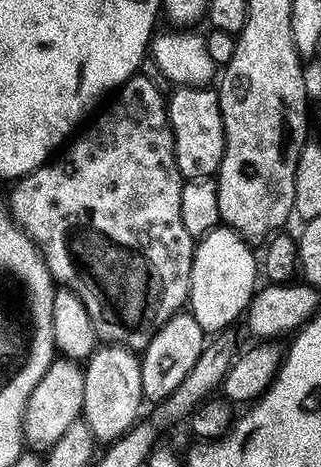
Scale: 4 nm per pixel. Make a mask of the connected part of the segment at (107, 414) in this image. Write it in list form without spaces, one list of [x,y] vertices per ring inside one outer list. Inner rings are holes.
[[[110,344],[96,347],[94,353],[86,359],[83,368],[85,396],[81,416],[89,424],[98,443],[110,444],[136,425],[135,420],[145,400],[141,388],[140,361],[134,351]]]

